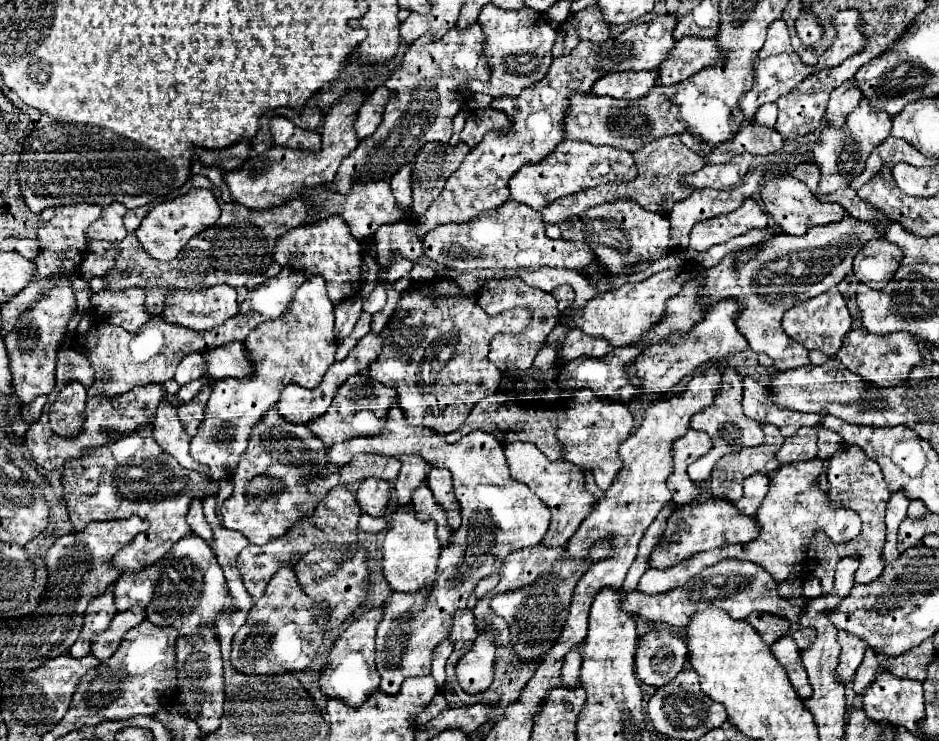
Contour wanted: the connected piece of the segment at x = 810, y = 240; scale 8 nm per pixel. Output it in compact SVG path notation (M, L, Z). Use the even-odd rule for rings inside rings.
M846 217L832 225L814 227L804 237L780 233L764 243L760 253L744 267L736 267L732 263L734 253L730 253L716 267L706 269L706 287L700 291L702 303L714 305L726 297L738 299L742 305L738 327L754 351L772 357L774 367L780 371L808 365L808 349L782 331L782 315L790 307L838 285L852 271L852 259L862 245L870 239L878 239L880 235L880 229L868 227L868 223L854 217Z

